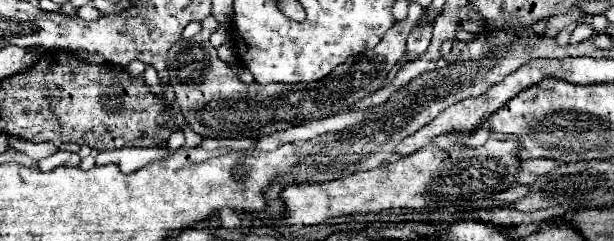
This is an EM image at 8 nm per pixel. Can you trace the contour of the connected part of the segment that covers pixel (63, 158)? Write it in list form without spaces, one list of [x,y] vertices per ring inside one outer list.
[[[56,152],[56,154],[40,160],[40,164],[38,164],[40,170],[54,170],[60,166],[80,166],[80,156],[70,154],[70,152]]]

